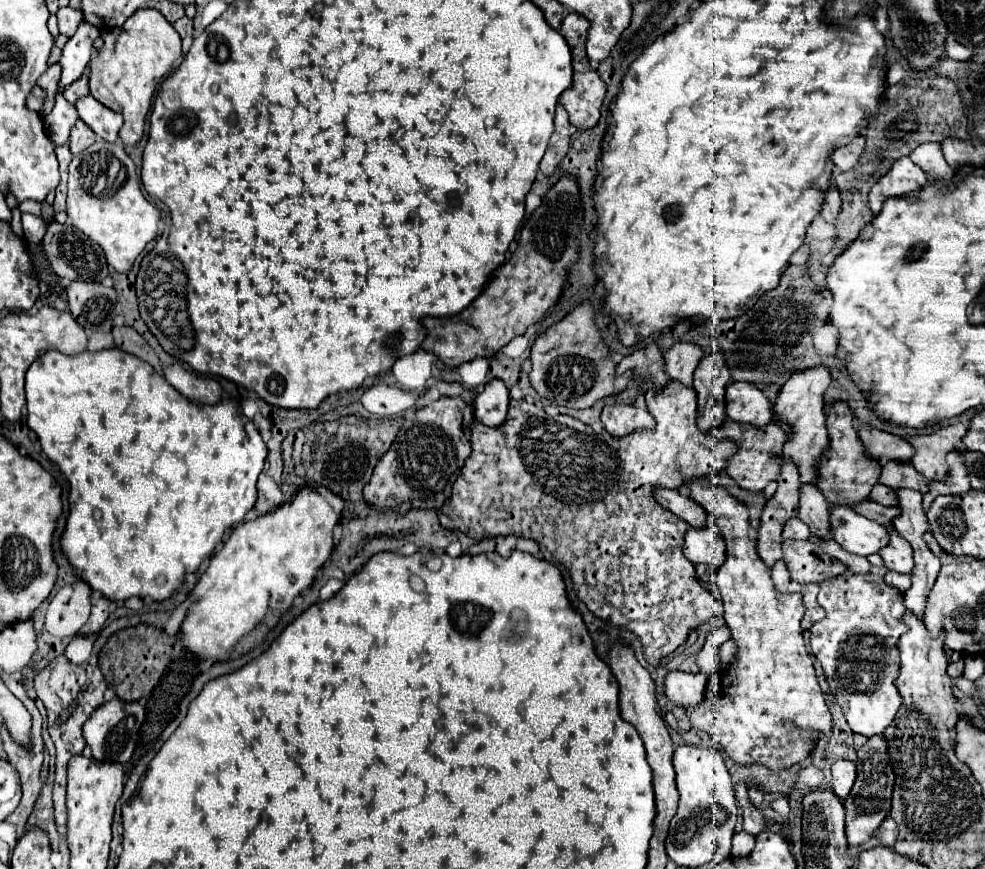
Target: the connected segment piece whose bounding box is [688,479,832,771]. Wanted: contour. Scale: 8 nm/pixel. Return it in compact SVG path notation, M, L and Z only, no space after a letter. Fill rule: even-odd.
M702 479L690 481L688 485L690 497L700 503L708 515L716 521L718 531L724 535L726 541L726 561L716 573L716 585L718 595L724 605L724 619L730 627L732 639L738 647L736 659L730 667L720 671L720 677L712 677L708 681L708 693L704 701L690 713L690 721L694 729L700 729L712 737L722 749L728 753L728 757L740 765L764 765L772 771L790 769L796 763L802 763L806 757L810 757L814 743L826 735L832 735L832 715L826 707L826 701L822 697L812 659L804 647L800 621L804 617L804 605L802 595L782 595L774 589L774 583L770 579L770 569L764 565L764 561L756 553L756 543L748 537L750 525L748 525L748 507L740 501L736 501L732 495L728 495L726 489L706 489L702 485Z

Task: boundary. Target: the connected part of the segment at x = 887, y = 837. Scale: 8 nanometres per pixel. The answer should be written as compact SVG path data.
M886 817L886 821L882 821L882 825L876 831L876 839L880 841L880 845L884 847L894 847L894 841L898 837L898 829L894 825L892 817Z

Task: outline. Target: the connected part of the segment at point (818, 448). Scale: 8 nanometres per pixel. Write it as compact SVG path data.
M826 367L806 369L794 373L780 391L778 401L774 403L774 421L788 425L788 441L782 447L780 457L784 461L792 461L798 467L800 483L812 483L818 475L818 465L822 455L826 453L828 431L826 431L826 415L824 415L824 391L830 385L830 371Z

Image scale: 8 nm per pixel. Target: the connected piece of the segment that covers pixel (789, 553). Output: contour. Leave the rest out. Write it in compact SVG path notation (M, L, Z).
M782 541L784 563L796 583L820 583L846 571L846 567L826 555L814 541Z

